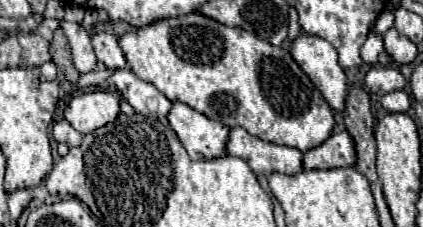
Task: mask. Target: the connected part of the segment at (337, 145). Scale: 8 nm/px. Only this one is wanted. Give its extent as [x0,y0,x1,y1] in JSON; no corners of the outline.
[303,132,355,168]

